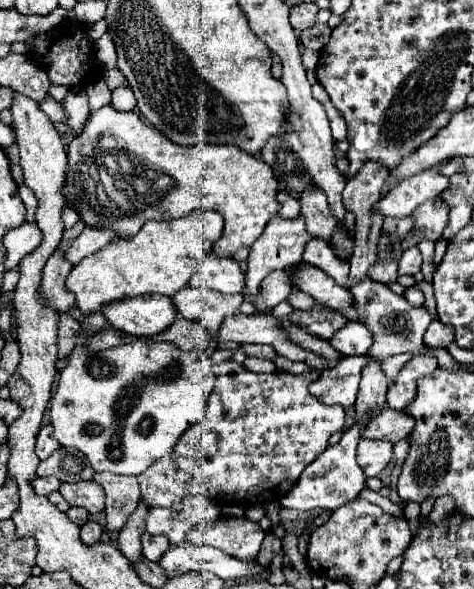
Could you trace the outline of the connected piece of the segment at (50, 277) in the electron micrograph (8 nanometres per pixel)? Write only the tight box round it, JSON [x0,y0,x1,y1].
[41,249,75,313]

